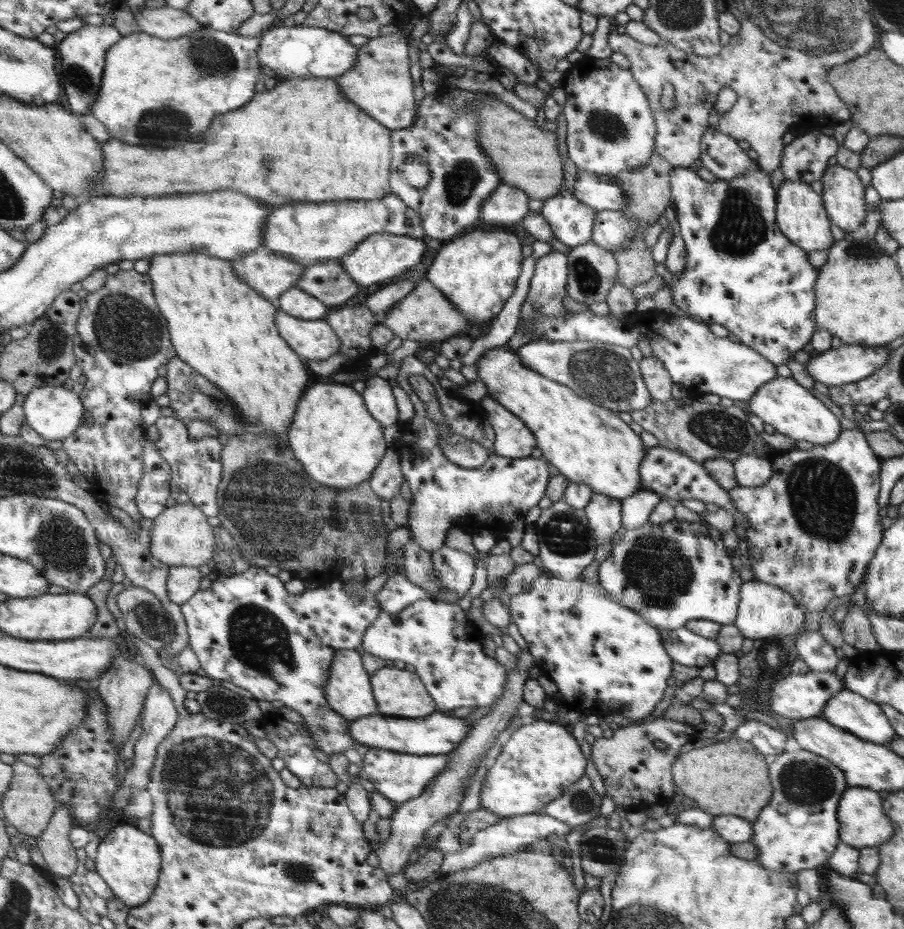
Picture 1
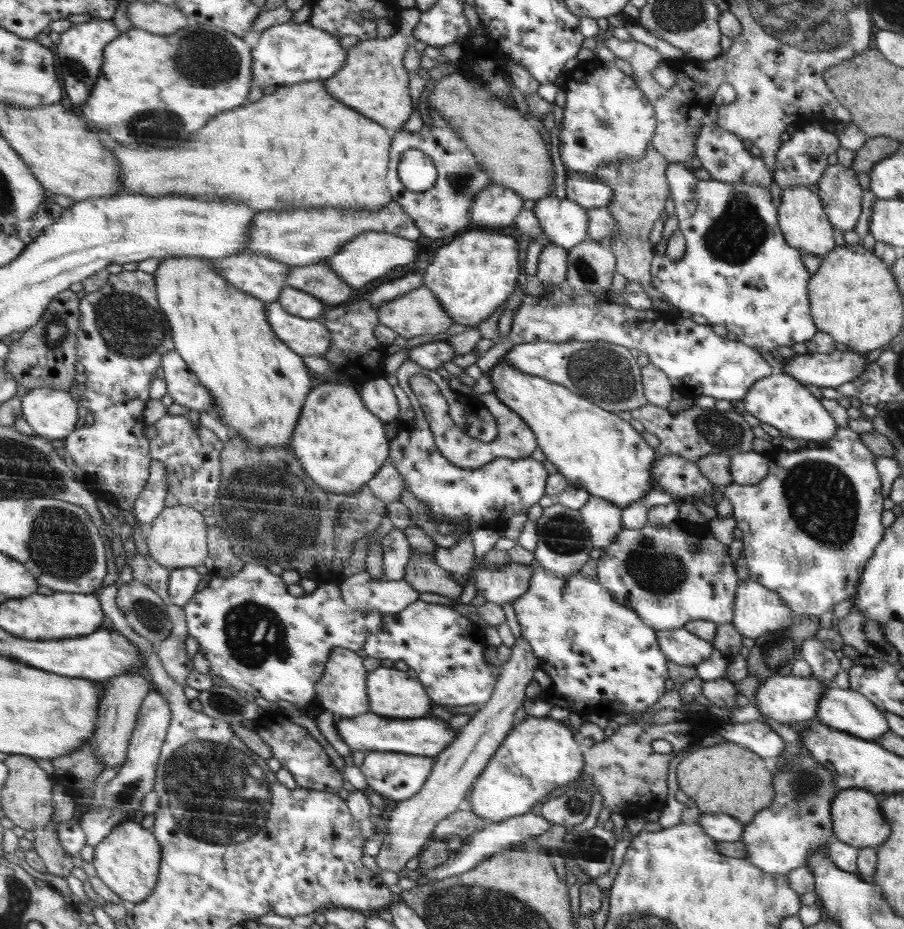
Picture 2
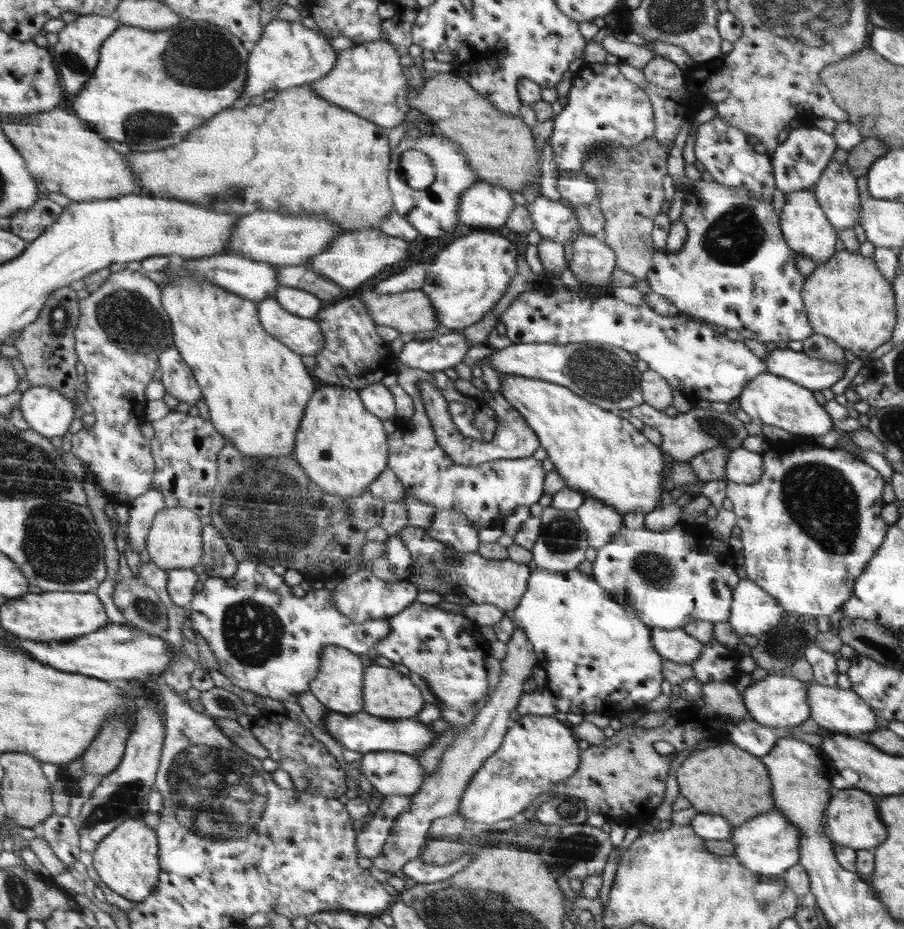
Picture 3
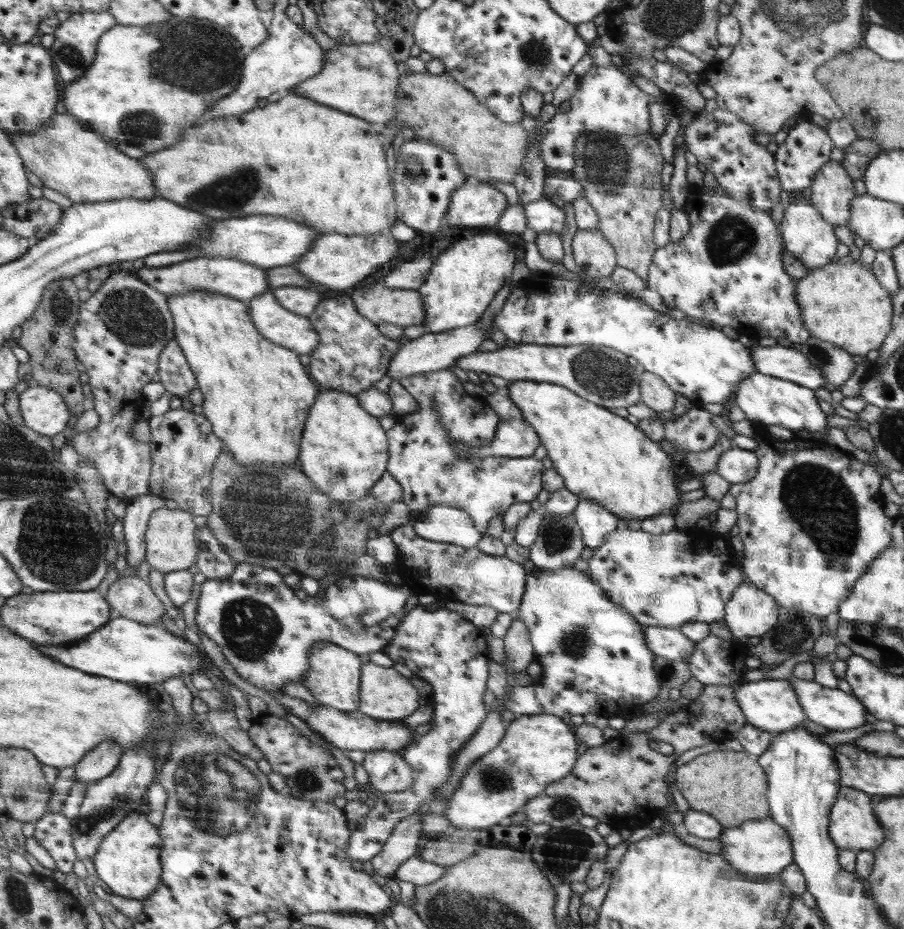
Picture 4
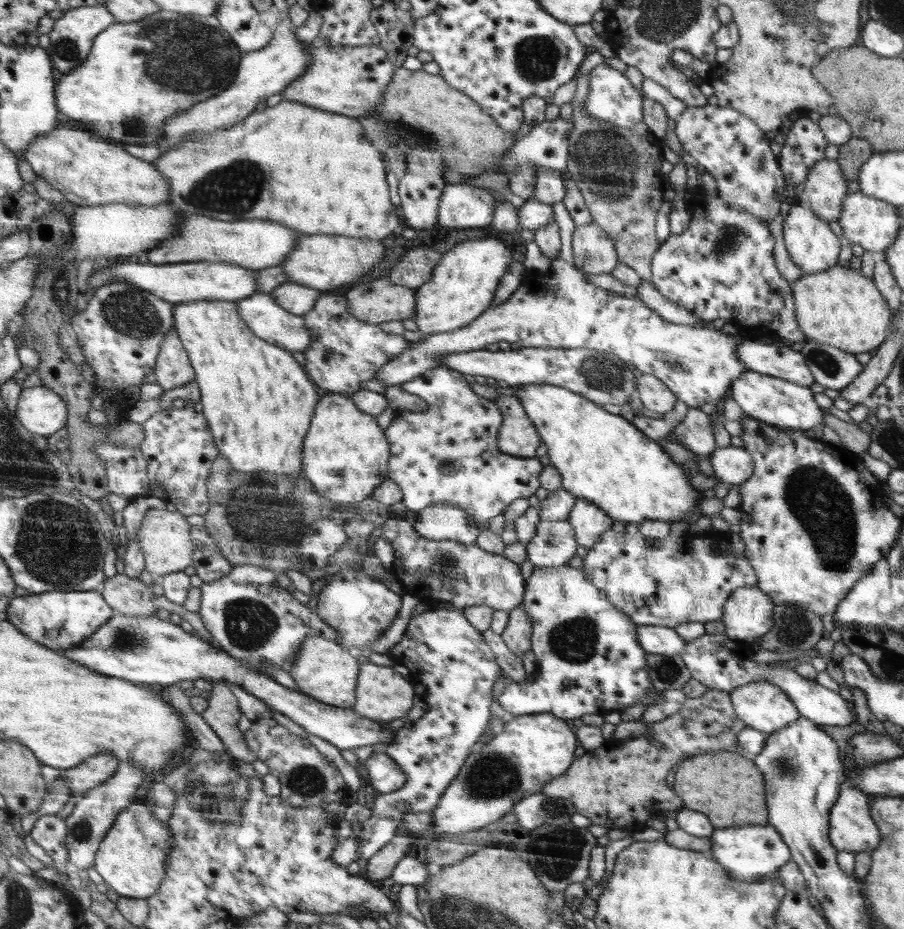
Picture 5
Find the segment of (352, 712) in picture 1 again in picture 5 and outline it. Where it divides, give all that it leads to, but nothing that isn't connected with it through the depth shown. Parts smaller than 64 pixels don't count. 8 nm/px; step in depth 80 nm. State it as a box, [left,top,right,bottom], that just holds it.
[289,635,359,708]

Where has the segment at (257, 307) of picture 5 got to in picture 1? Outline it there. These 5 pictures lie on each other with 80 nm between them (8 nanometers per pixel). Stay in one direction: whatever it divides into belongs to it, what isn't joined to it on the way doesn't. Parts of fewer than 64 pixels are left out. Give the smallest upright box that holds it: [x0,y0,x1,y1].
[275,310,339,360]

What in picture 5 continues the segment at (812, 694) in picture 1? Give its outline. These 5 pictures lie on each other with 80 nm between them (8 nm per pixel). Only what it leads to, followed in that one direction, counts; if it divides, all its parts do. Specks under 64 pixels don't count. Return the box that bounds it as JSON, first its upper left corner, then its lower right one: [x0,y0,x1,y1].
[730,682,803,733]

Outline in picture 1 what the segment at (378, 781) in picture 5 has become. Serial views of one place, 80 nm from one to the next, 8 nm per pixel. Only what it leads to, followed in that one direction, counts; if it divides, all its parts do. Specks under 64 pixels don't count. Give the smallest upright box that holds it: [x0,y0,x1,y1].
[361,747,449,805]

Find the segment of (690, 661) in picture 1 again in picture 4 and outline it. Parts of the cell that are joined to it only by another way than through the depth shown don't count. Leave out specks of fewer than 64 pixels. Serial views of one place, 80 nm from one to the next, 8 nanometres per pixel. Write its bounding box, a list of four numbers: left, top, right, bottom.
[646,626,696,660]

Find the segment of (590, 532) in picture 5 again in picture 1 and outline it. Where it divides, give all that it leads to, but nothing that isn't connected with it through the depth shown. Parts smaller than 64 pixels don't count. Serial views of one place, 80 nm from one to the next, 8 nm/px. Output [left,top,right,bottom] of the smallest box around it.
[583,494,620,545]

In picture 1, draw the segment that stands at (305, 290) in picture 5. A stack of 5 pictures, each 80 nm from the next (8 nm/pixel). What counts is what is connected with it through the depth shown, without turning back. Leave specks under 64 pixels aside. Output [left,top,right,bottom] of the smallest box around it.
[278,286,331,319]

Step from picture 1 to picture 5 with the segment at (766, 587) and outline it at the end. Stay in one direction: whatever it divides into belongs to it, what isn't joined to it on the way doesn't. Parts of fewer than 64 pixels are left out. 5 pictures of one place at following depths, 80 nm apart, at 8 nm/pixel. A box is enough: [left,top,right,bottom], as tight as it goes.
[723,586,775,641]

